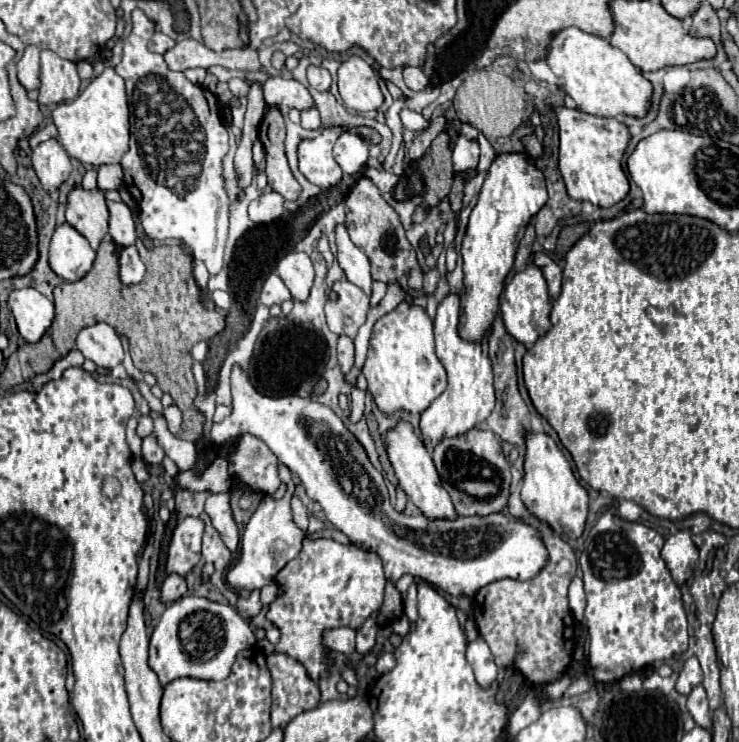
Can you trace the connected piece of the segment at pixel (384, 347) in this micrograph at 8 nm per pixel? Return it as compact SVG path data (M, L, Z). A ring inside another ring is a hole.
M402 301L394 311L376 321L362 373L382 413L392 413L396 409L422 413L444 393L446 371L434 353L434 321L424 307Z

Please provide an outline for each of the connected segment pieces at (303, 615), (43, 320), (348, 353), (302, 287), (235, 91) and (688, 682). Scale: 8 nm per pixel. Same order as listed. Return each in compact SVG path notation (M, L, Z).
M304 539L304 547L296 559L292 559L276 583L282 587L282 595L270 605L268 619L280 629L282 639L274 647L276 653L284 653L300 661L310 679L318 681L328 675L328 661L324 657L322 631L338 627L354 630L382 607L384 601L384 569L380 557L364 551L356 545L342 545L332 539Z
M16 289L10 293L8 305L16 319L18 333L26 343L42 339L54 321L54 303L50 303L36 289Z
M342 335L338 341L338 365L340 365L342 373L348 373L352 363L354 363L354 343L352 343L352 339Z
M292 251L284 259L280 259L276 267L278 277L290 289L294 301L306 301L312 281L314 281L314 267L306 253Z
M230 79L228 81L228 87L230 87L230 91L232 91L232 95L236 95L236 97L246 97L248 95L248 83L246 81L242 81L242 79Z
M690 657L686 663L684 663L684 669L680 671L678 675L678 681L676 681L676 691L682 693L682 695L688 695L696 685L702 683L702 669L700 669L700 663L696 657Z

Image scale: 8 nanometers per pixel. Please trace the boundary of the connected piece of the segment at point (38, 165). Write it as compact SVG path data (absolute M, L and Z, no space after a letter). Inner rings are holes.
M48 139L48 141L40 143L32 151L30 159L32 159L32 167L34 167L42 187L48 193L56 191L72 173L70 157L56 139Z

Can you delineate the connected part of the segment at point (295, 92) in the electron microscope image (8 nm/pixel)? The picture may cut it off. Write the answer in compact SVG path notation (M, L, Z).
M272 77L272 79L268 79L264 83L264 97L266 97L268 105L294 107L298 111L314 107L312 95L296 79L284 79L284 77Z

